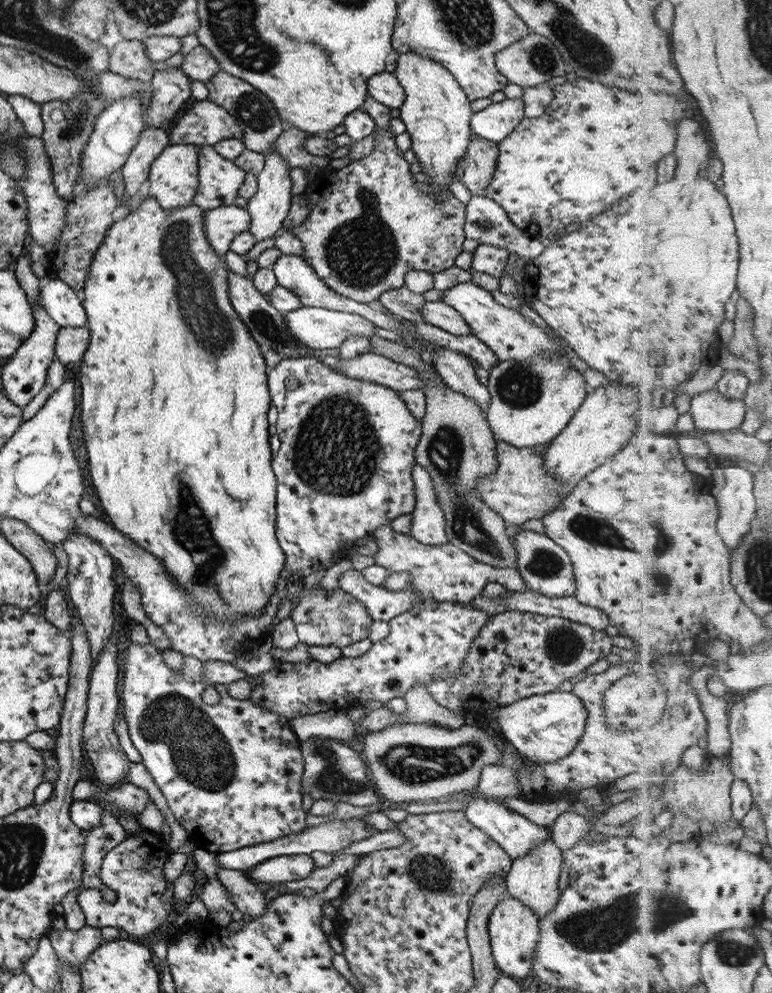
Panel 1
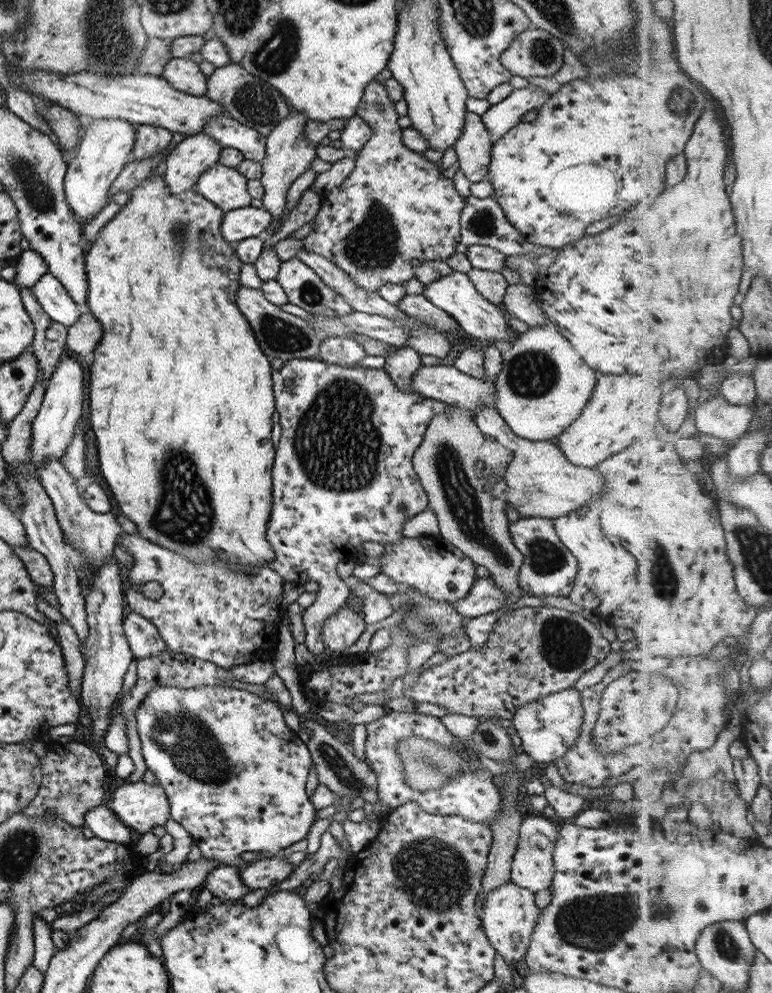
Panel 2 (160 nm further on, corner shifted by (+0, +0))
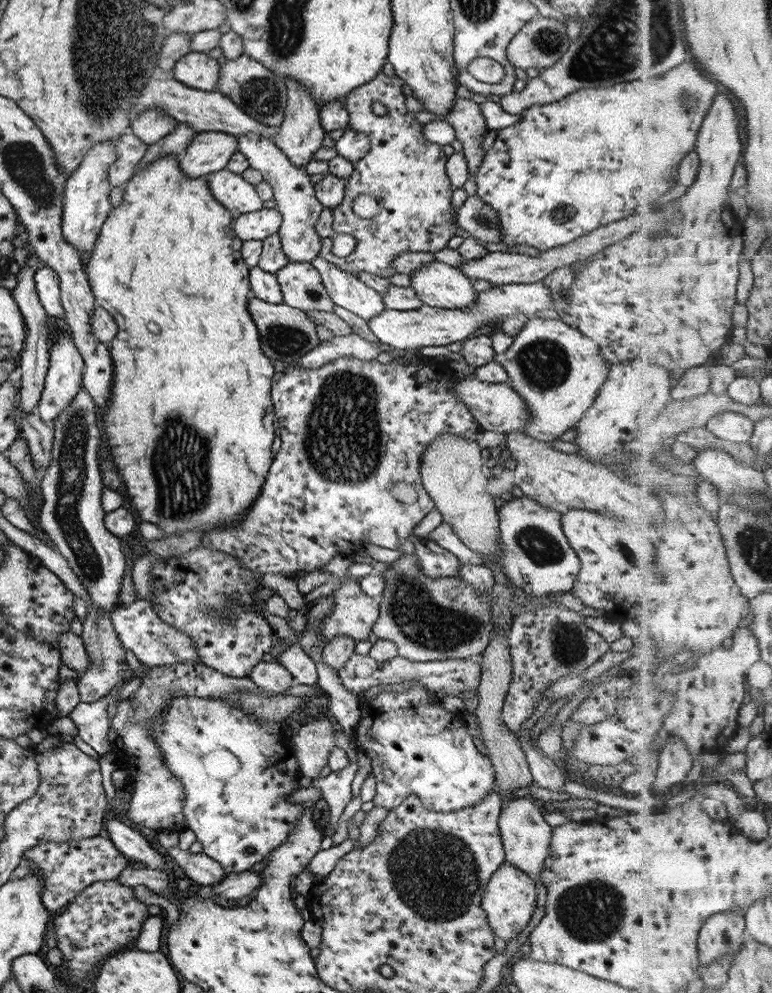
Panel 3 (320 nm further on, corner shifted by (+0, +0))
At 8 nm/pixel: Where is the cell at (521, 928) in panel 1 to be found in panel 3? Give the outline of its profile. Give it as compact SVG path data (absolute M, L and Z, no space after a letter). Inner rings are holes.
M504 861L503 864L499 865L496 872L493 872L489 878L489 882L480 896L480 908L485 912L485 920L487 920L487 925L494 932L495 937L507 942L521 932L536 908L535 895L534 884L527 878L527 874L513 868L509 862Z

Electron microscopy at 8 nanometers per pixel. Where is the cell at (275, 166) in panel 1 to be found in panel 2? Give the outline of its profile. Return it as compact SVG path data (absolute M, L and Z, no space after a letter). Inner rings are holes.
M291 109L285 118L282 118L264 137L265 157L260 163L262 170L259 178L264 193L261 198L262 207L272 216L270 225L264 230L264 237L273 234L273 229L278 218L281 216L285 208L285 193L290 184L308 169L309 165L316 158L316 145L310 143L304 135L303 129L306 118L295 109Z

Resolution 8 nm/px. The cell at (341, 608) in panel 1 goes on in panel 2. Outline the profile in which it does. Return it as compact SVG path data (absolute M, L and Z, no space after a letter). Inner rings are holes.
M344 605L323 621L320 639L327 651L342 656L342 651L353 645L366 628L361 612L355 612Z

